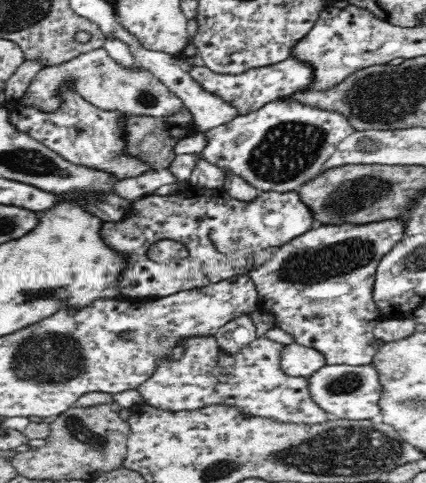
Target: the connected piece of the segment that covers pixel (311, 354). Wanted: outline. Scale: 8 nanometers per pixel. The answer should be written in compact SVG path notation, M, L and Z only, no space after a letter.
M295 342L284 347L281 370L293 377L307 378L323 367L325 362L325 357L317 349Z

